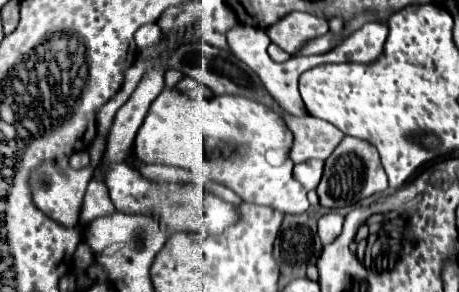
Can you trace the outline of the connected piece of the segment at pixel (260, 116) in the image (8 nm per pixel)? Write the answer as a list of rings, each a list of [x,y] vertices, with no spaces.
[[[178,84],[174,89],[179,92],[164,90],[150,104],[150,110],[134,140],[134,156],[138,160],[146,164],[188,168],[192,172],[192,180],[188,182],[200,192],[203,177],[206,181],[216,180],[232,188],[238,196],[242,196],[238,212],[242,204],[270,206],[282,214],[302,214],[310,208],[306,190],[292,176],[292,162],[286,152],[288,132],[278,114],[264,104],[242,96],[206,98],[203,84],[184,92],[178,90]]]

